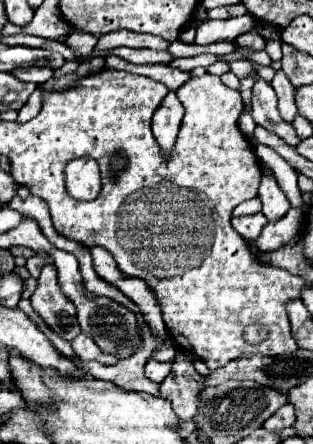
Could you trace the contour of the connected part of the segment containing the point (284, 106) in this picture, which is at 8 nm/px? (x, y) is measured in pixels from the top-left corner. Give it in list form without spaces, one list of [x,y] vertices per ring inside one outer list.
[[[279,70],[271,82],[273,90],[277,92],[277,98],[279,98],[279,110],[281,110],[281,116],[289,122],[289,108],[297,108],[295,102],[291,102],[291,98],[295,100],[295,88],[291,86],[291,82],[287,80],[287,76]]]

